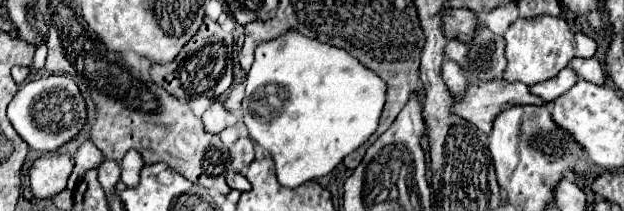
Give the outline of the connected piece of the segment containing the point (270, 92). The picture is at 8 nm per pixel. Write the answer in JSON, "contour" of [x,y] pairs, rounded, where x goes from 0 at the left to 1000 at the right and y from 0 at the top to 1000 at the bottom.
{"contour":[[[463,142],[412,218],[409,294],[393,379],[393,597],[399,645],[441,758],[447,872],[476,891],[492,853],[527,825],[556,730],[572,711],[604,616],[617,455],[620,398],[591,341],[591,322],[582,322],[569,265],[559,265],[559,246],[540,218],[495,190],[492,171]]]}

